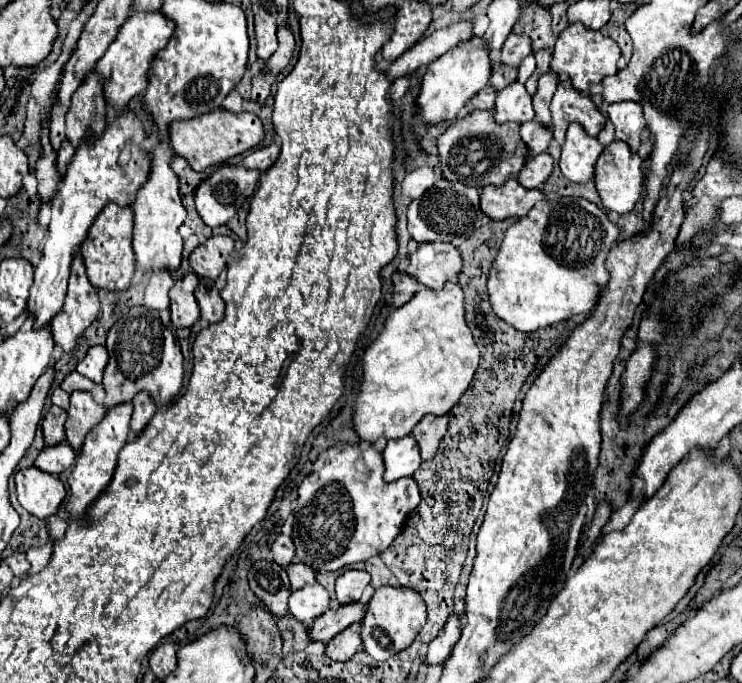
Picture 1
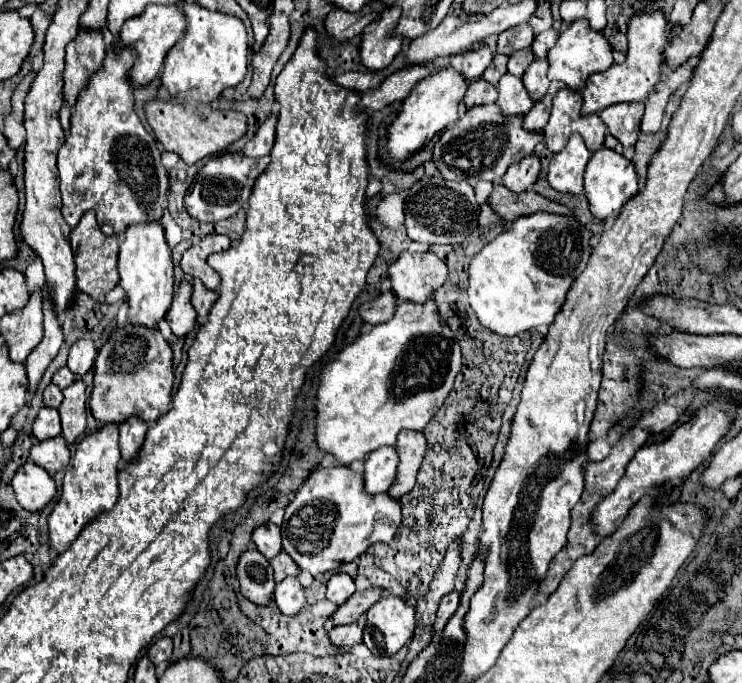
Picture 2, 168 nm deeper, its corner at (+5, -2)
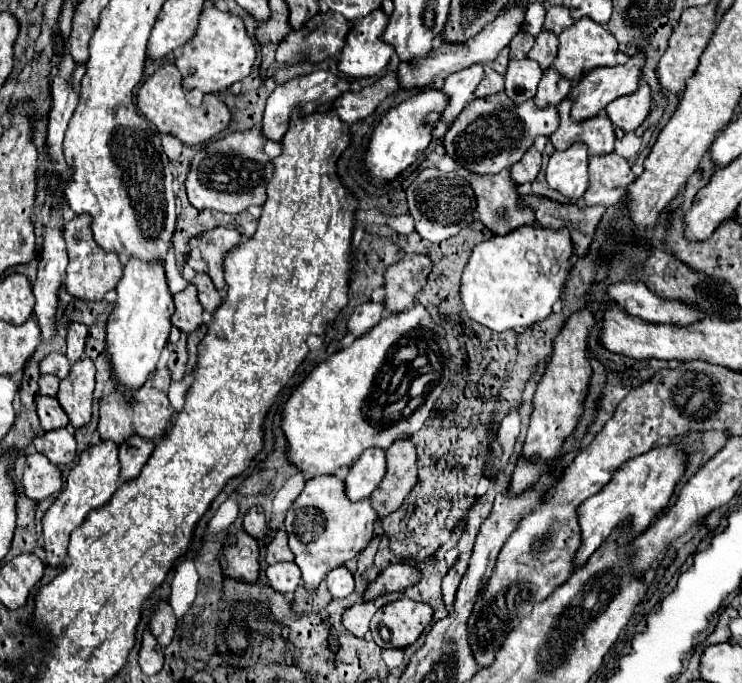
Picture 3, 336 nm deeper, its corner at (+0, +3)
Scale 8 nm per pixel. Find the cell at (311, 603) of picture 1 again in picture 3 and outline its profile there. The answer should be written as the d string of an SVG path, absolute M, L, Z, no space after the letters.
M276 563L266 567L266 577L270 579L270 585L278 593L294 593L300 583L300 571L296 563Z

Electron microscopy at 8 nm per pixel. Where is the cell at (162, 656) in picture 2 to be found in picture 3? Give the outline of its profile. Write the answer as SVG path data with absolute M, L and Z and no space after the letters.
M166 603L160 605L158 613L154 615L154 619L150 623L150 631L162 647L168 647L172 643L174 631L176 631L176 617L174 617L170 605L166 605Z

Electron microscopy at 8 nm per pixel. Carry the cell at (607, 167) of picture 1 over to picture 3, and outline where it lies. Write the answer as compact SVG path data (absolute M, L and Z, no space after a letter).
M616 153L590 157L588 173L590 183L584 193L586 205L618 205L626 195L626 187L636 179L630 163Z

